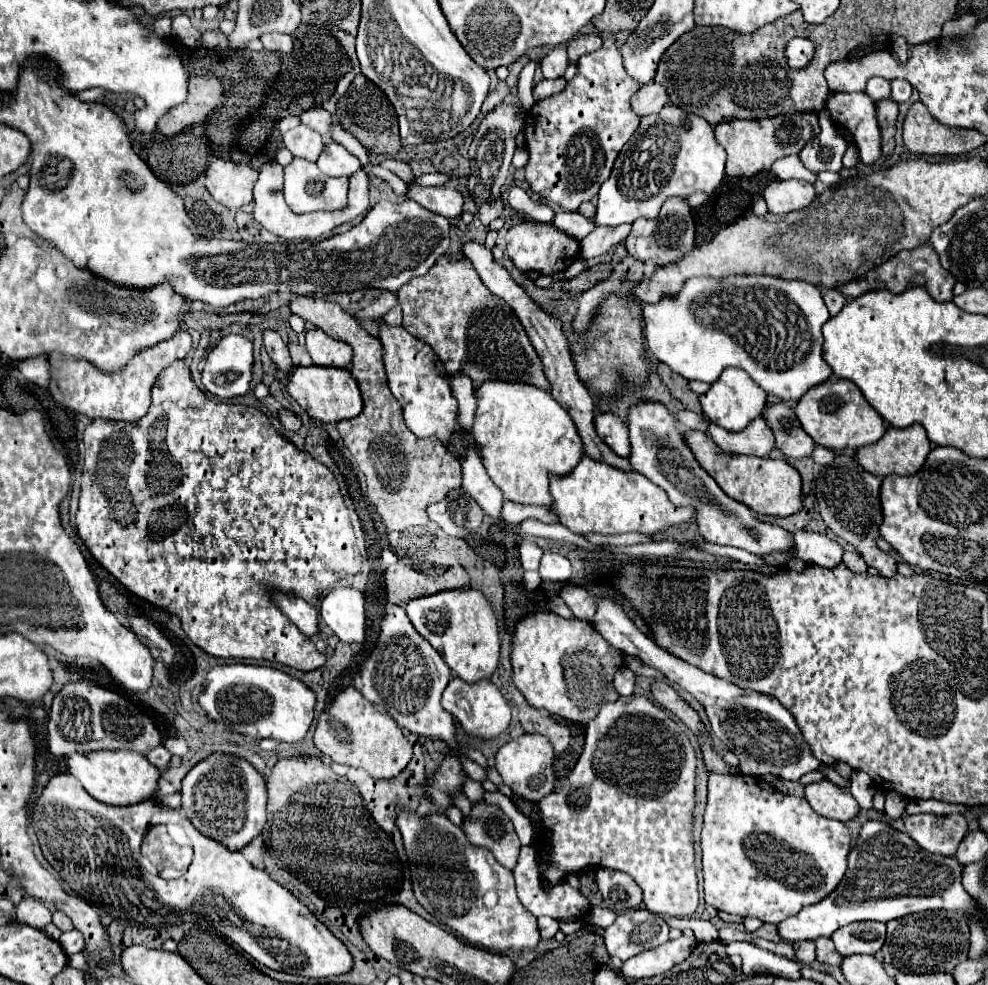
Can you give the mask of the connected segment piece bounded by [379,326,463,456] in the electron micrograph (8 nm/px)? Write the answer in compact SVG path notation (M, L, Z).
M379 326L379 340L385 348L385 372L389 378L389 388L403 408L405 424L417 438L437 436L441 442L451 442L455 450L463 456L463 430L457 426L457 402L449 388L449 374L437 360L435 352L411 336L405 328Z

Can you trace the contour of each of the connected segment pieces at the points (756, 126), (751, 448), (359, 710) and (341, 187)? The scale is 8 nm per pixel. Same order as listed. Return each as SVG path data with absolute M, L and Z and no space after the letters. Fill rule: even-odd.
M797 112L791 116L773 116L765 120L729 120L715 126L715 140L727 152L727 176L753 176L761 170L769 170L771 164L783 156L799 154L807 140L821 132L817 114Z
M763 418L751 420L749 426L739 432L727 432L717 424L709 424L707 434L723 452L729 452L729 454L753 454L753 456L765 458L775 446L773 432Z
M353 686L339 692L335 700L321 712L313 742L317 750L327 754L333 762L363 768L373 778L397 776L413 756L411 744L397 722L389 714L383 714L373 704L369 704L369 700L365 700Z
M295 158L285 168L285 202L297 214L347 208L347 178L329 178L317 164Z

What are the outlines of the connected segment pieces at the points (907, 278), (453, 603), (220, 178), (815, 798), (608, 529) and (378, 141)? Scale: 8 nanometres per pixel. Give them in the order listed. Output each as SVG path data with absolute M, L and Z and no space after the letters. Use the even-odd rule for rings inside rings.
M929 242L923 244L921 248L915 248L915 250L909 250L909 252L899 252L895 258L881 264L881 268L869 272L863 280L849 282L849 284L841 286L839 292L843 292L849 298L857 298L865 292L873 292L873 290L881 290L881 288L885 288L893 294L899 294L899 292L905 292L907 288L913 288L913 286L925 288L929 292L929 296L937 302L951 302L953 300L955 278L949 272L945 272L945 268L941 268L941 264L937 260L937 252L933 252L933 246Z
M473 588L449 590L407 604L407 614L417 632L443 656L445 664L467 684L491 678L499 662L499 630L487 598Z
M215 158L205 176L207 190L225 208L241 208L253 202L253 186L257 182L257 170L249 164L235 164Z
M829 780L807 784L805 798L817 814L825 818L835 818L839 822L851 820L859 810L859 804L851 796L851 792L847 788L835 786Z
M581 456L579 464L565 476L549 476L551 486L551 506L549 510L557 516L559 524L567 526L573 534L625 534L641 532L653 534L667 530L669 526L689 522L693 518L693 508L675 506L657 484L639 472L621 472L609 468L607 464L595 462L589 456Z
M357 74L355 80L351 82L349 90L339 98L337 118L343 126L343 130L351 132L365 148L369 148L369 152L395 156L403 148L399 128L397 128L397 112L395 112L393 104L385 96L385 92L381 88L377 88L377 84L367 80L363 74Z

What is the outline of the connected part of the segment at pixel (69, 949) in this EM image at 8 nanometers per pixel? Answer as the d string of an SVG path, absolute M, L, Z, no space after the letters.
M71 930L71 932L61 934L59 944L65 948L65 954L69 954L69 956L75 954L75 952L83 952L85 950L85 938L77 930Z

